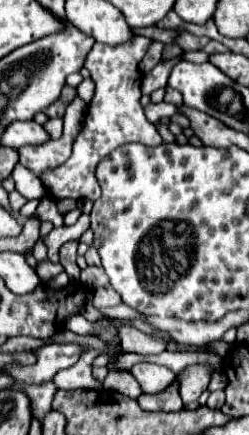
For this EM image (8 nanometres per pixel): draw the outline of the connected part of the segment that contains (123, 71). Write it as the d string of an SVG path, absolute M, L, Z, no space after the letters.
M135 37L131 43L121 43L119 47L107 47L103 43L95 43L85 59L85 69L89 69L91 79L95 83L95 95L87 105L85 121L79 135L73 141L71 157L57 169L45 171L39 179L49 191L53 199L91 199L97 201L101 195L101 187L95 179L97 163L107 157L113 149L125 143L143 143L143 145L159 145L163 143L155 125L145 117L141 105L141 71L139 63L149 47L151 39Z

